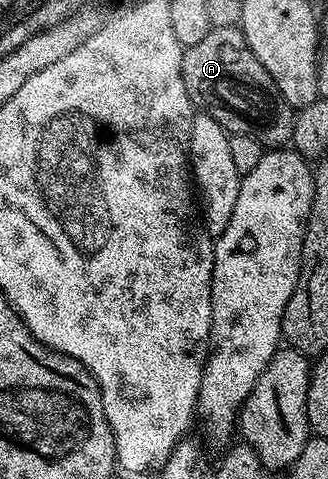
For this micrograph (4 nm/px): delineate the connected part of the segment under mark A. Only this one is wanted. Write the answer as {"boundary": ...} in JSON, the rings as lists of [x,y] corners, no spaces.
{"boundary":[[[239,26],[218,28],[213,27],[198,41],[198,45],[187,48],[182,57],[182,81],[186,85],[188,95],[193,104],[203,114],[218,121],[225,131],[234,135],[254,137],[266,149],[280,149],[292,138],[292,130],[296,124],[296,111],[279,93],[270,73],[254,57],[246,37],[240,32]]]}

